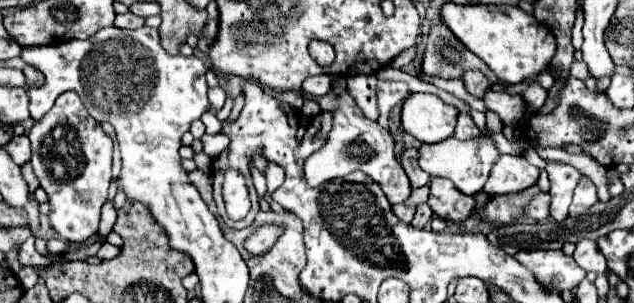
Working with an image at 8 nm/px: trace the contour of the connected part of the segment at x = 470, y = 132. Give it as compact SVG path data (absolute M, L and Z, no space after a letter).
M459 114L457 128L455 128L455 138L457 140L471 140L471 138L477 138L479 134L481 134L481 130L475 126L471 116L469 114Z

